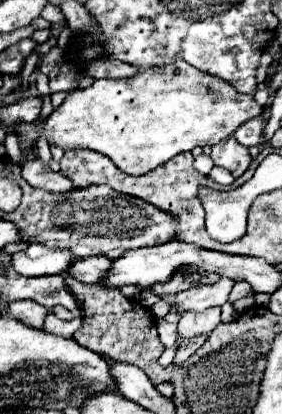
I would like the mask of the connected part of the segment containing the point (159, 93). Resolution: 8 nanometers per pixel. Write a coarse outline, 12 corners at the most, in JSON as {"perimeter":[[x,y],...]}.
{"perimeter":[[175,61],[19,125],[127,175],[233,135],[251,95]]}

